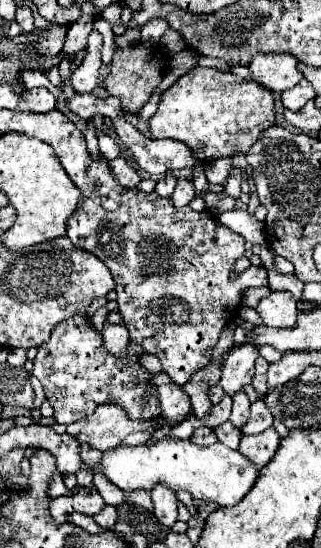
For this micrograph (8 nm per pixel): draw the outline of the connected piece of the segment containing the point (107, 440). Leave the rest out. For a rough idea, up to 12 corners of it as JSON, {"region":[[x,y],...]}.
{"region":[[113,404],[67,426],[67,434],[105,452],[131,432],[165,420],[131,420]]}

